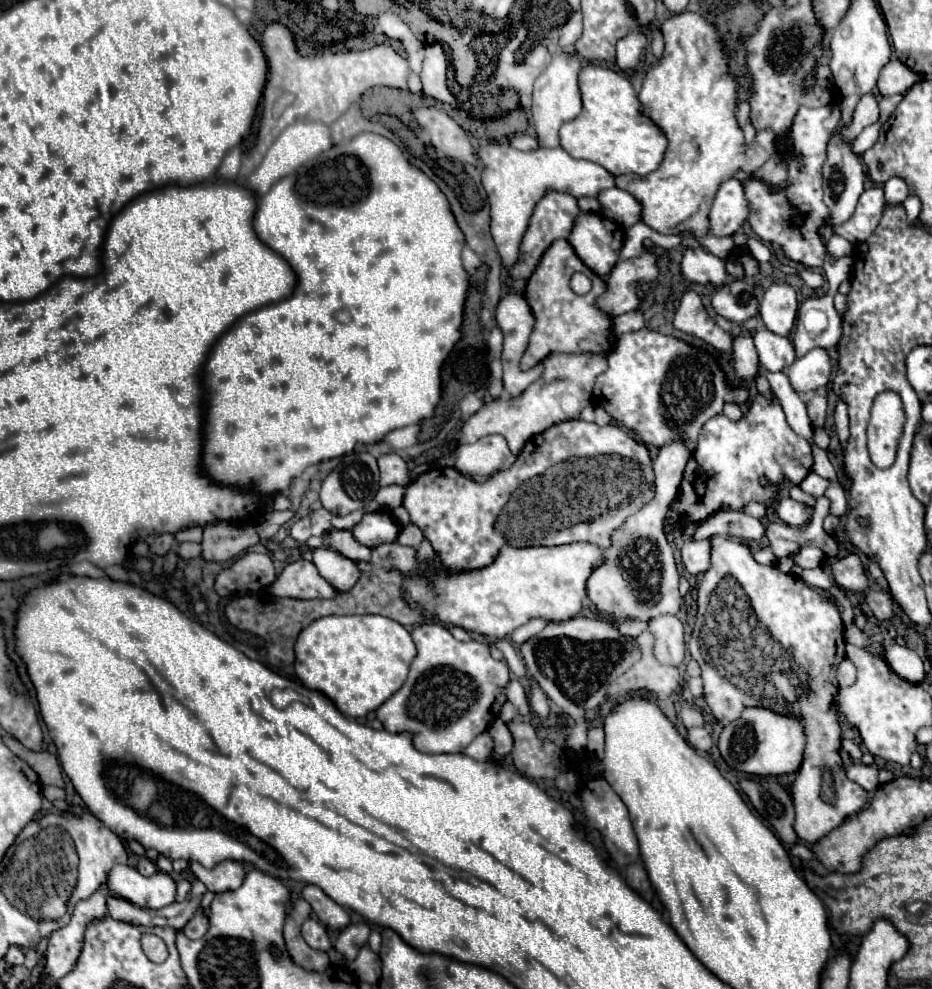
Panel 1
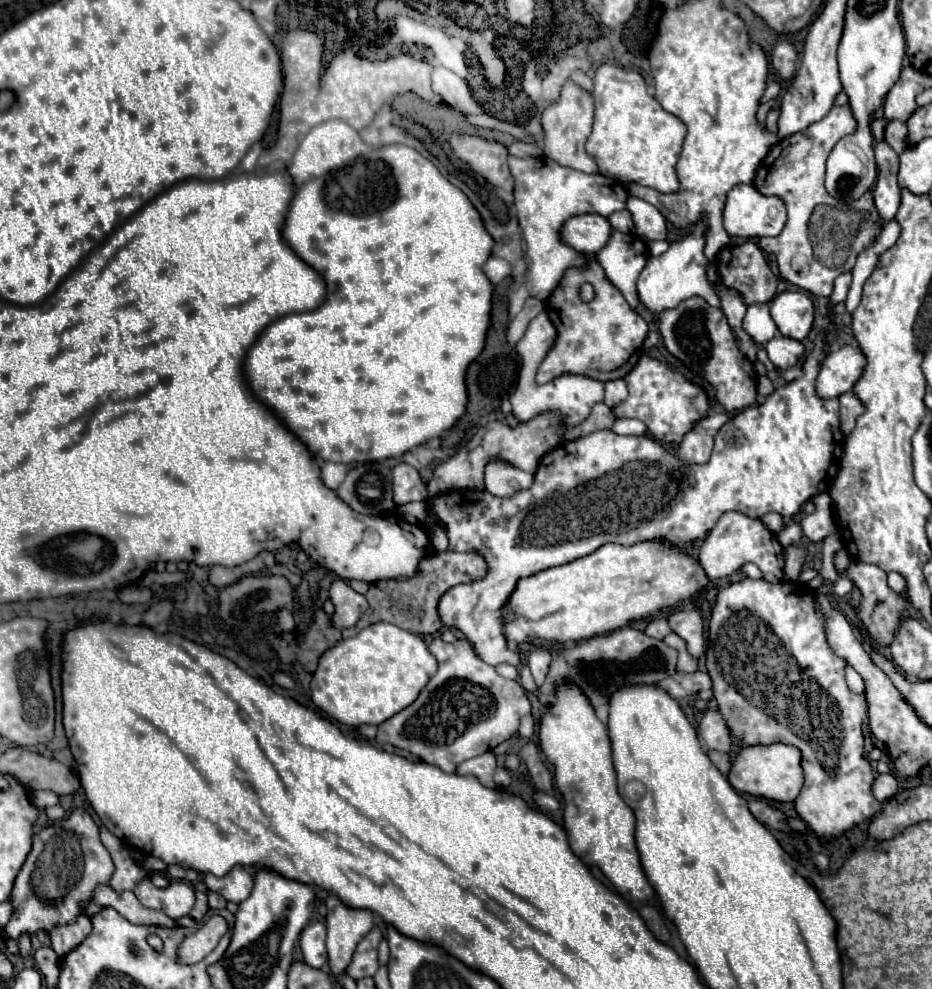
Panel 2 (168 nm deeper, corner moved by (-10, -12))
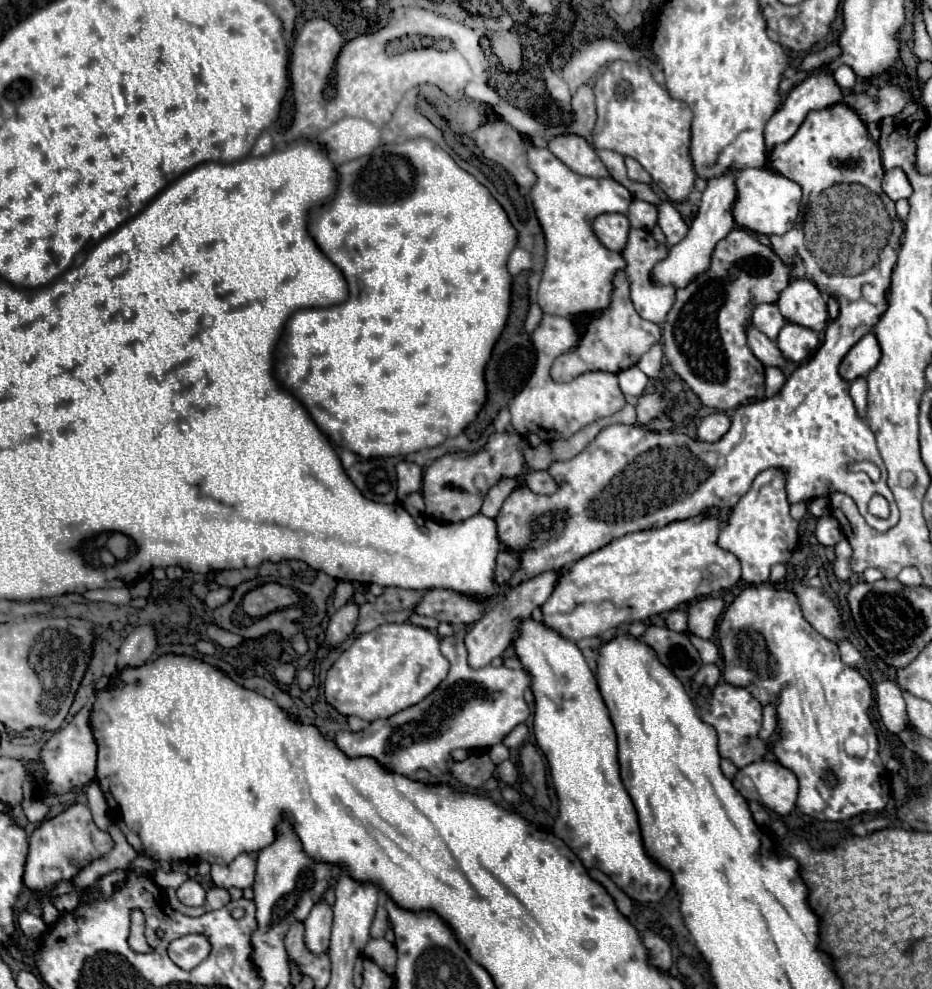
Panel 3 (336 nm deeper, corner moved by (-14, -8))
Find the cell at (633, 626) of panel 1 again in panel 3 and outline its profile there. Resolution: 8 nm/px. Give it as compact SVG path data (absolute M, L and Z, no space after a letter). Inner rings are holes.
M672 610L666 618L666 626L674 632L686 632L688 630L688 614L686 610Z

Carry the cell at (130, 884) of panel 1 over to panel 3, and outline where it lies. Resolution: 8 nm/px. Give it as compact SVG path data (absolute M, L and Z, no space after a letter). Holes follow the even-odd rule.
M188 880L178 888L178 900L186 906L202 906L206 902L206 892L196 880Z

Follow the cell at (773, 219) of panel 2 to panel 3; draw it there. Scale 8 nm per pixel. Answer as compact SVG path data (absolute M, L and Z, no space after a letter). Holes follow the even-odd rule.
M762 166L744 168L738 172L738 200L734 204L734 220L738 226L766 236L784 234L794 226L802 198L802 188L798 182Z

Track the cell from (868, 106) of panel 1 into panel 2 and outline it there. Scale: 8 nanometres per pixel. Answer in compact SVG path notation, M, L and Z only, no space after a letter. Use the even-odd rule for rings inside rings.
M892 120L892 122L888 122L888 126L884 130L884 140L890 144L890 148L894 148L898 154L902 154L906 148L906 134L908 134L906 124L900 120Z

